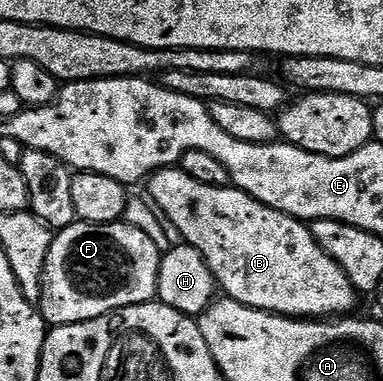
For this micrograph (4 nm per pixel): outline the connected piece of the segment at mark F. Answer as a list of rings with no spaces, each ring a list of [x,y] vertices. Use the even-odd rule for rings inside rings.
[[[78,220],[74,225],[59,231],[52,239],[42,276],[38,303],[40,314],[49,327],[69,326],[86,320],[94,320],[98,316],[121,310],[127,306],[151,302],[157,297],[161,257],[161,247],[156,246],[154,240],[146,236],[146,232],[129,226],[123,220],[106,224]]]

